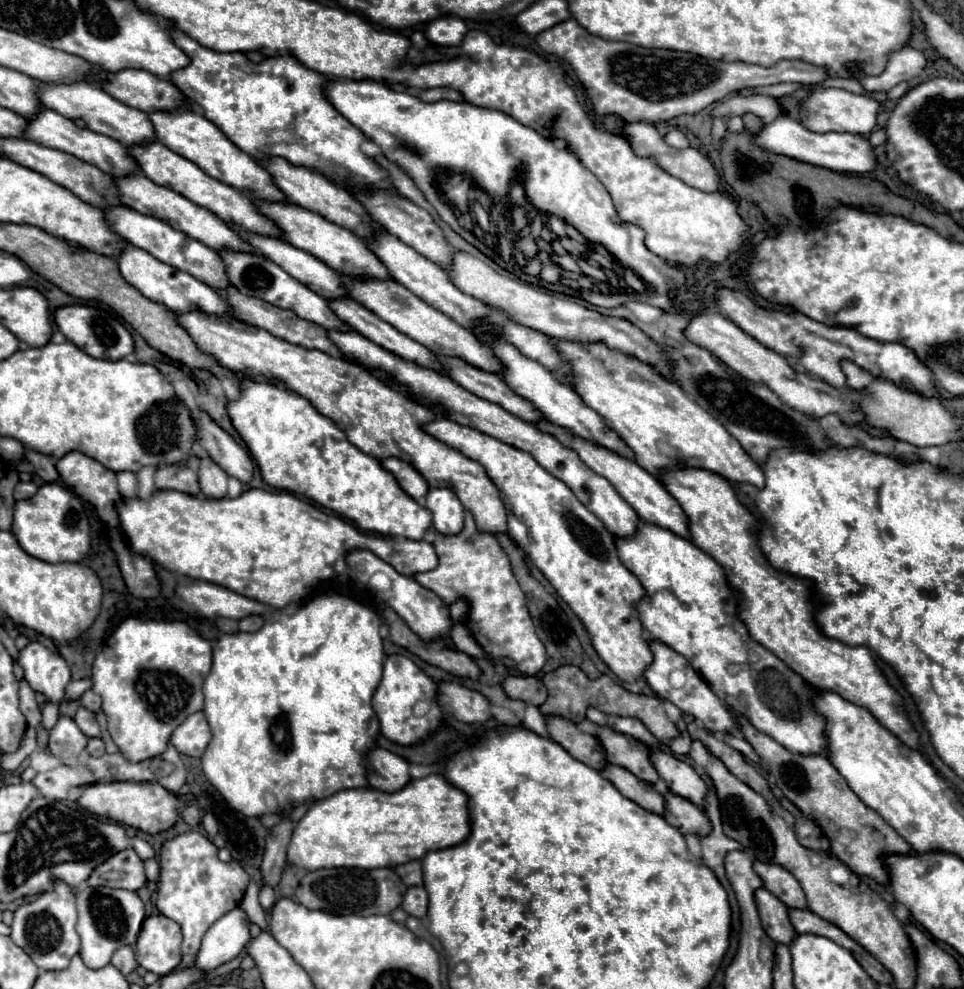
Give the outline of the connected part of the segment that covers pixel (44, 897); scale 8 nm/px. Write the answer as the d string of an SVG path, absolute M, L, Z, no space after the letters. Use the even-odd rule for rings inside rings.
M56 881L50 891L44 891L38 895L38 899L20 905L14 911L14 923L10 925L10 939L24 949L32 961L42 971L58 971L66 969L70 959L80 953L80 937L76 933L76 889L68 887L64 881ZM64 925L64 935L62 935Z

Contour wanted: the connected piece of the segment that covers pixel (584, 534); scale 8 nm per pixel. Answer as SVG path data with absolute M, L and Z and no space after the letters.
M436 417L434 421L424 425L424 431L432 437L436 437L438 441L446 443L448 447L460 451L462 455L466 455L472 461L478 461L488 477L494 481L494 485L498 487L498 491L502 493L500 499L504 501L506 507L506 515L508 515L508 537L532 559L532 547L534 547L534 561L532 565L536 565L544 577L550 581L550 585L556 589L556 593L570 605L570 609L576 613L576 617L582 621L582 625L586 627L592 647L596 649L598 657L622 679L622 681L634 681L636 675L642 675L642 671L650 665L652 661L652 653L648 649L648 633L644 631L638 613L634 609L634 605L642 599L642 595L646 593L644 587L640 585L640 581L636 579L636 575L632 575L618 559L616 553L616 545L614 545L614 537L612 533L604 527L604 523L590 513L578 499L576 495L554 475L550 475L544 467L540 467L536 463L536 459L532 455L528 455L522 449L516 449L508 443L502 443L486 433L480 433L472 427L464 427L458 425L446 417Z

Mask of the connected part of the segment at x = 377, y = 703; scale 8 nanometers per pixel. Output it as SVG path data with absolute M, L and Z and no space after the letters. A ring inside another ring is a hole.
M390 655L386 659L382 681L372 697L372 707L380 721L382 735L404 747L420 743L444 721L444 711L440 711L440 703L436 703L436 683L404 655Z

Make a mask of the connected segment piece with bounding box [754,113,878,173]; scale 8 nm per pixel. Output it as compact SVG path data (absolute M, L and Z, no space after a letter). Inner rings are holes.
M784 113L768 123L762 133L754 137L754 141L766 151L780 153L816 167L826 167L838 173L872 173L878 165L878 157L868 139L854 133L814 133Z

